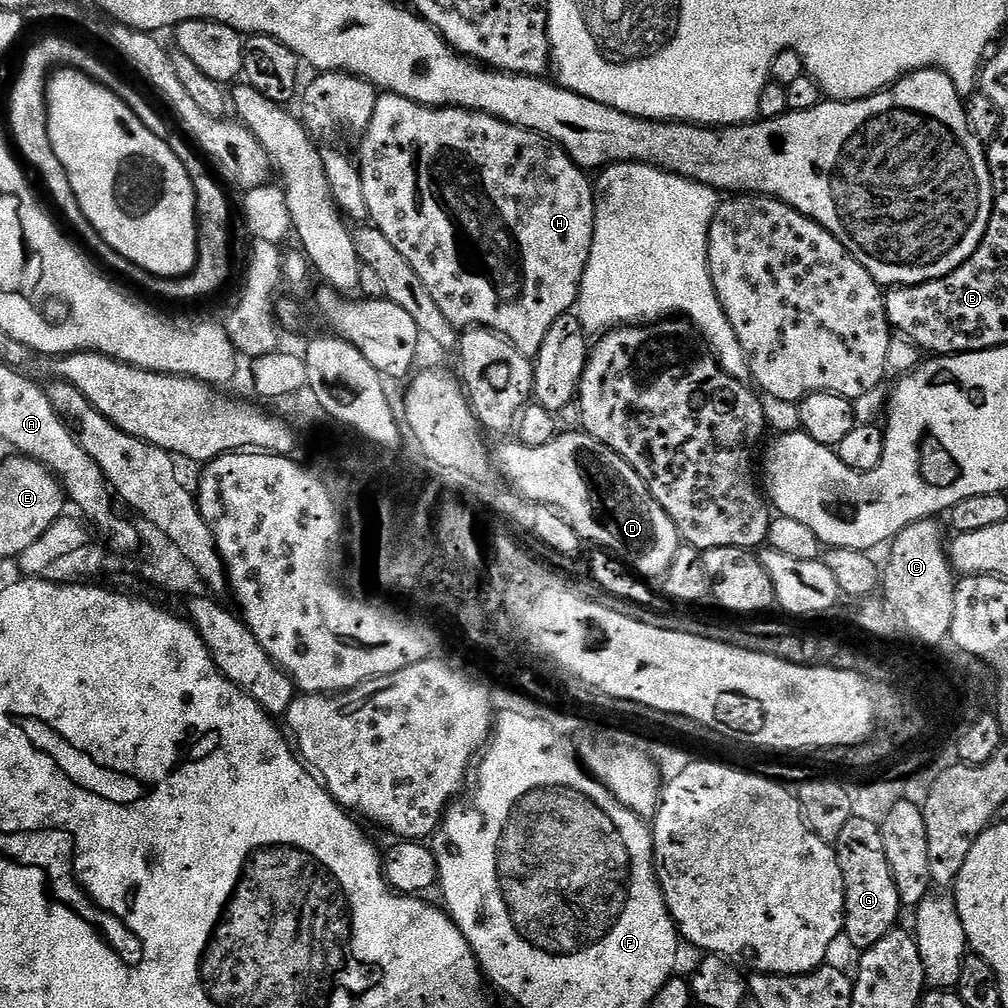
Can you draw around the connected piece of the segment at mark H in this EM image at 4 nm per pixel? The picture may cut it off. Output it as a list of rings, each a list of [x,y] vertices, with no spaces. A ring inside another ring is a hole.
[[[393,92],[377,95],[374,114],[364,125],[360,138],[358,167],[362,178],[362,194],[366,194],[368,220],[378,231],[386,234],[387,240],[397,248],[398,254],[402,254],[402,258],[406,258],[406,262],[414,266],[414,274],[418,274],[426,290],[430,290],[430,295],[442,314],[446,314],[446,318],[450,318],[450,322],[458,330],[477,326],[494,330],[505,336],[524,356],[535,358],[542,346],[542,338],[550,334],[550,326],[554,326],[560,316],[569,315],[575,309],[576,298],[580,295],[580,283],[586,262],[590,258],[596,225],[597,193],[594,191],[593,181],[592,184],[588,181],[589,173],[575,164],[559,144],[555,144],[547,136],[531,132],[529,128],[519,128],[502,122],[497,116],[472,112],[468,108],[433,108],[410,98],[402,98]]]

